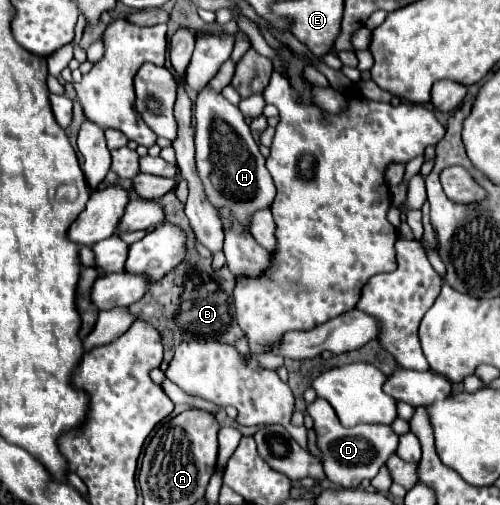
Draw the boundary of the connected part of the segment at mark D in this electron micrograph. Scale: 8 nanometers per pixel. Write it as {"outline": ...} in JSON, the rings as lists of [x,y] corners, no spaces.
{"outline":[[[316,398],[312,404],[308,404],[306,412],[314,420],[318,448],[324,454],[324,472],[328,480],[336,486],[358,488],[362,480],[372,480],[378,470],[386,466],[388,458],[398,450],[398,434],[390,426],[358,424],[354,428],[346,428],[340,424],[334,408],[324,398]]]}

